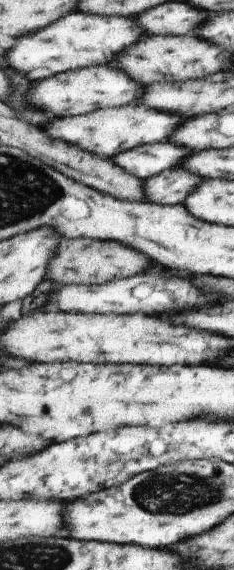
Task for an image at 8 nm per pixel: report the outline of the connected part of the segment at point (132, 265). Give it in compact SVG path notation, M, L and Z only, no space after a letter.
M89 238L62 239L54 259L46 269L46 277L52 283L82 283L82 285L98 285L111 280L132 277L151 267L154 261L133 248L111 240Z

